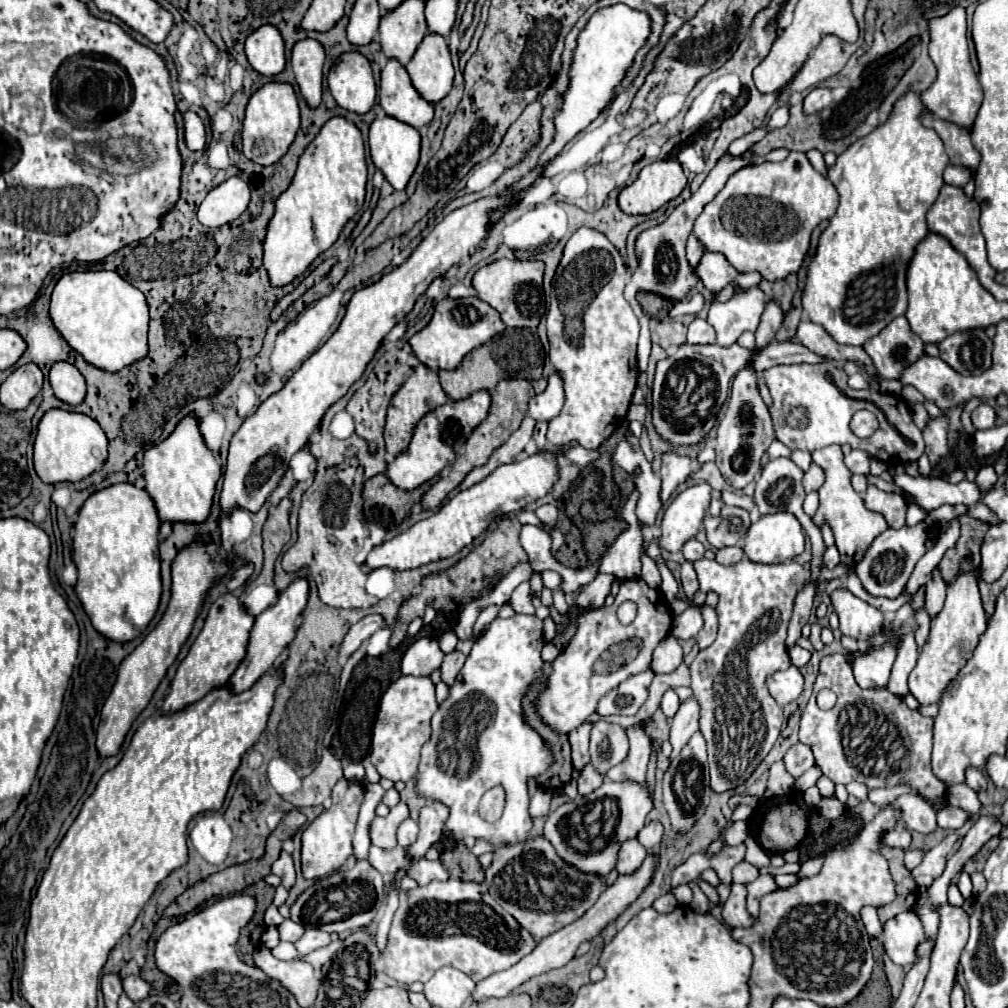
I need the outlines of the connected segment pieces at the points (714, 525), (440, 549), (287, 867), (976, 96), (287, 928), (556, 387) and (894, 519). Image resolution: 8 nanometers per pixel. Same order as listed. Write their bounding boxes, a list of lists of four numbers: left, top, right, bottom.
[[705,506,751,548],[365,442,577,570],[273,852,295,890],[921,8,983,130],[279,920,305,942],[527,372,565,422],[863,486,907,528]]

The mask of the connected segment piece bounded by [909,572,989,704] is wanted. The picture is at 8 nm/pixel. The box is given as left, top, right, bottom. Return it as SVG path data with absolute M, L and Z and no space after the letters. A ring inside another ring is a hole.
M973 572L959 574L955 582L947 586L947 600L943 610L931 620L929 640L919 652L917 666L909 674L909 692L919 700L919 704L937 704L941 694L959 674L959 670L971 658L975 646L979 644L979 636L987 630L987 614L981 604L977 580Z

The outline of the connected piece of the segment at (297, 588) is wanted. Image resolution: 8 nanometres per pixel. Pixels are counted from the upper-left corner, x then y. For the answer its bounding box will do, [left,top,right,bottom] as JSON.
[231,578,309,692]

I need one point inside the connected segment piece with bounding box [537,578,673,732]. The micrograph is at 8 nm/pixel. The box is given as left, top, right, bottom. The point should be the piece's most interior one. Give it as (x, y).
(582, 674)

